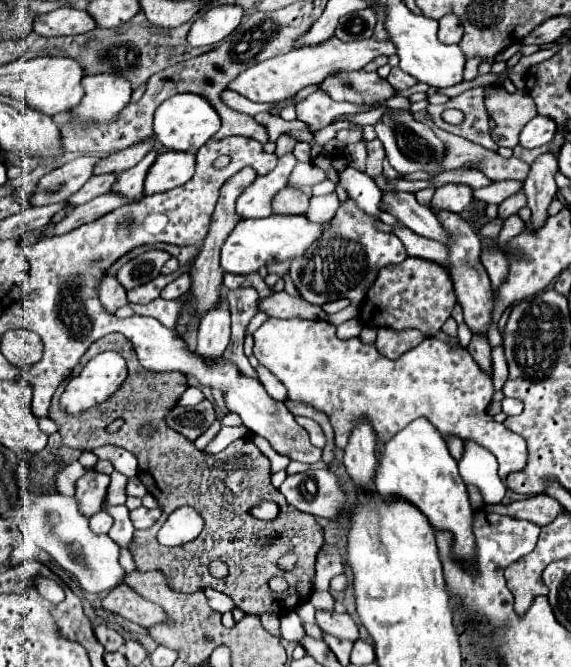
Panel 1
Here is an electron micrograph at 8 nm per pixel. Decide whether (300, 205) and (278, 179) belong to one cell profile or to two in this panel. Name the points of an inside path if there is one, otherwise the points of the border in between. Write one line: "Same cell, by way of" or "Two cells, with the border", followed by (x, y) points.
Two cells, with the border (273, 214), (272, 201), (274, 200), (274, 197), (282, 189), (284, 189), (284, 187), (290, 185)

